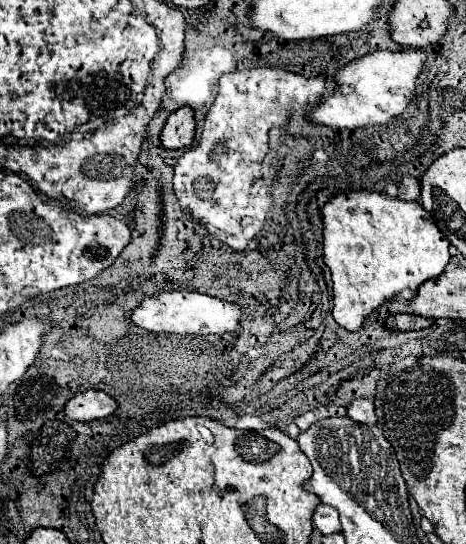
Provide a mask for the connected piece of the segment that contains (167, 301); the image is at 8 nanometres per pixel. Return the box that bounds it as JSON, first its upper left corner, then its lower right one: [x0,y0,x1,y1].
[131,291,243,335]

